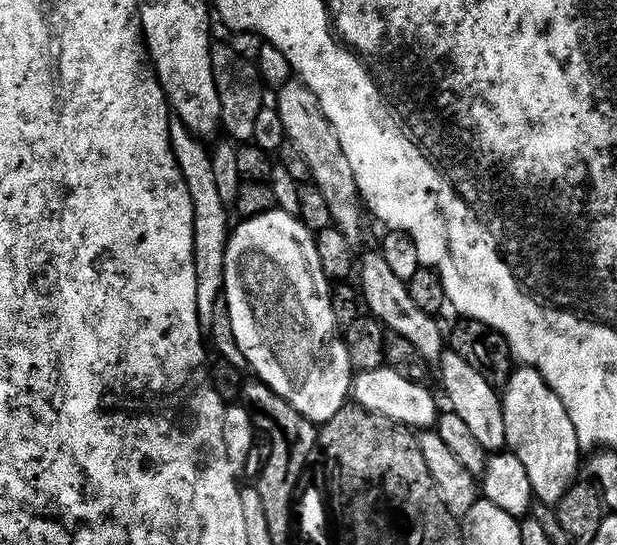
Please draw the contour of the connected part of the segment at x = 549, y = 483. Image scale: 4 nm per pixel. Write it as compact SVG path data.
M525 366L513 370L508 386L503 388L502 398L507 450L522 461L535 498L549 505L560 503L573 483L577 482L579 475L576 474L582 471L582 448L574 421L570 421L570 413L566 413L566 405L562 405L537 371Z

